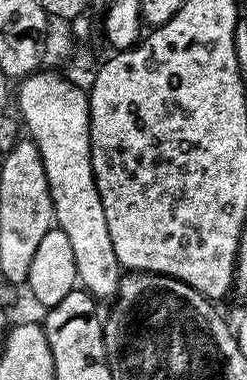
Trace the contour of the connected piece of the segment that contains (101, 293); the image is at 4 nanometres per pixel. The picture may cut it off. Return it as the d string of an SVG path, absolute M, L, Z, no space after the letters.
M40 68L27 75L17 86L18 117L34 142L45 168L45 176L51 193L51 203L55 209L54 221L57 229L65 232L70 246L73 247L73 261L77 263L78 285L96 300L114 299L119 293L121 267L117 252L113 252L113 240L109 240L109 224L105 224L105 208L101 208L101 196L91 167L91 104L86 89L79 87L78 81L72 80L66 73L58 74L55 70Z

